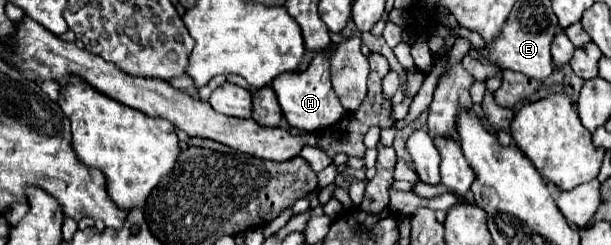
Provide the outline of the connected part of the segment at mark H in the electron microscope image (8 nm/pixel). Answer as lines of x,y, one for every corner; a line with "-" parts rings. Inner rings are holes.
315,55
309,63
309,67
301,73
281,73
279,77
275,77
275,81
271,83
271,87
277,93
279,105
283,109
285,119
289,121
289,125
299,127
303,131
319,131
325,127
331,127
335,121
343,119
343,115
347,113
337,95
333,93
331,87
331,77
329,77
329,63
323,55

